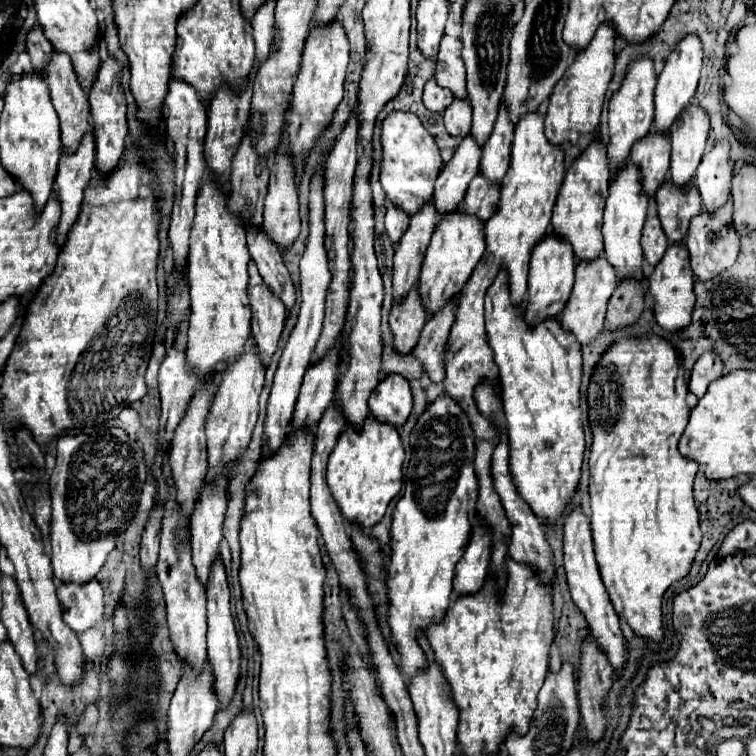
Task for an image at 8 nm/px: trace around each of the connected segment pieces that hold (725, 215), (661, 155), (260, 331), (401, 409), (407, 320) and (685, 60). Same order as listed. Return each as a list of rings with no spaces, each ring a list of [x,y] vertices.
[[[732,200],[716,216],[708,216],[708,212],[700,212],[690,220],[690,230],[686,234],[686,246],[690,250],[690,262],[696,278],[710,280],[718,276],[722,270],[730,268],[738,256],[740,250],[740,236],[736,234],[736,228],[732,228]]]
[[[648,132],[644,140],[638,140],[632,146],[630,160],[642,168],[644,192],[654,194],[656,188],[666,180],[670,168],[670,136]]]
[[[248,264],[250,284],[248,284],[248,298],[250,298],[250,310],[252,310],[252,334],[260,348],[260,358],[268,366],[270,358],[276,350],[276,344],[280,340],[286,308],[272,296],[272,290],[260,280],[260,272],[256,264]]]
[[[386,376],[370,396],[370,414],[382,422],[400,426],[412,410],[412,392],[404,376]]]
[[[416,288],[408,294],[408,300],[400,304],[400,308],[392,306],[390,312],[390,328],[394,332],[394,348],[398,352],[410,352],[428,320],[428,312],[420,308],[420,296],[416,296]]]
[[[688,34],[682,40],[676,42],[676,48],[670,52],[670,56],[664,62],[664,68],[658,76],[658,84],[656,84],[656,130],[664,130],[668,132],[670,126],[674,124],[674,120],[680,116],[680,112],[690,104],[696,86],[698,86],[698,78],[700,78],[700,66],[702,66],[702,40],[696,34]]]

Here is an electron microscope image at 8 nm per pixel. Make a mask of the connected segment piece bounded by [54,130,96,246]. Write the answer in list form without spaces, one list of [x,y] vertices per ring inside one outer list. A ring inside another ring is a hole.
[[[92,130],[86,132],[86,136],[80,140],[80,146],[76,152],[62,150],[58,174],[56,174],[56,192],[62,204],[62,218],[58,226],[58,246],[64,244],[68,228],[74,224],[80,202],[82,202],[82,190],[88,184],[92,170],[94,170],[94,134]]]

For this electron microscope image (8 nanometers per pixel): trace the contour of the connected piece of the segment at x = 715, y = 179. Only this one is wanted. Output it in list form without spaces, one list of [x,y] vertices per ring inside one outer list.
[[[728,140],[716,142],[700,162],[696,170],[694,184],[700,190],[702,204],[708,212],[724,206],[730,196],[730,180],[732,180],[732,162],[730,162],[730,144]]]

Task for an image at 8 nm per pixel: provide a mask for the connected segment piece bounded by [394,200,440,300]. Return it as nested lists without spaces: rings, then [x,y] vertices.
[[[428,200],[416,216],[410,218],[408,232],[400,238],[394,254],[394,300],[400,300],[418,282],[422,260],[434,226],[438,222],[434,200]]]

